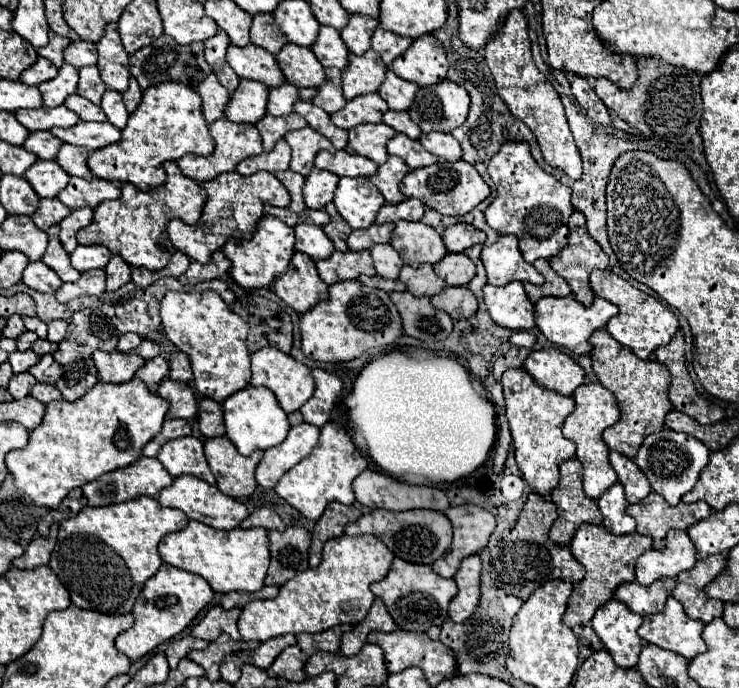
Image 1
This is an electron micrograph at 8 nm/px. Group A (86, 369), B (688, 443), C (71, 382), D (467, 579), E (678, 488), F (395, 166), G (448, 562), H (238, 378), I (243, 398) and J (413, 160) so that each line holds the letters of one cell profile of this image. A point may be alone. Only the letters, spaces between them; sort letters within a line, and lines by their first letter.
A C
B E
D
F
G
H
I
J

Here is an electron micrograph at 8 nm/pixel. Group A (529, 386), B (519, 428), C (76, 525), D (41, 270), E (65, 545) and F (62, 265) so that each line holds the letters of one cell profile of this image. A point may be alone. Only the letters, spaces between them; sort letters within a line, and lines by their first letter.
A B
C E
D
F

